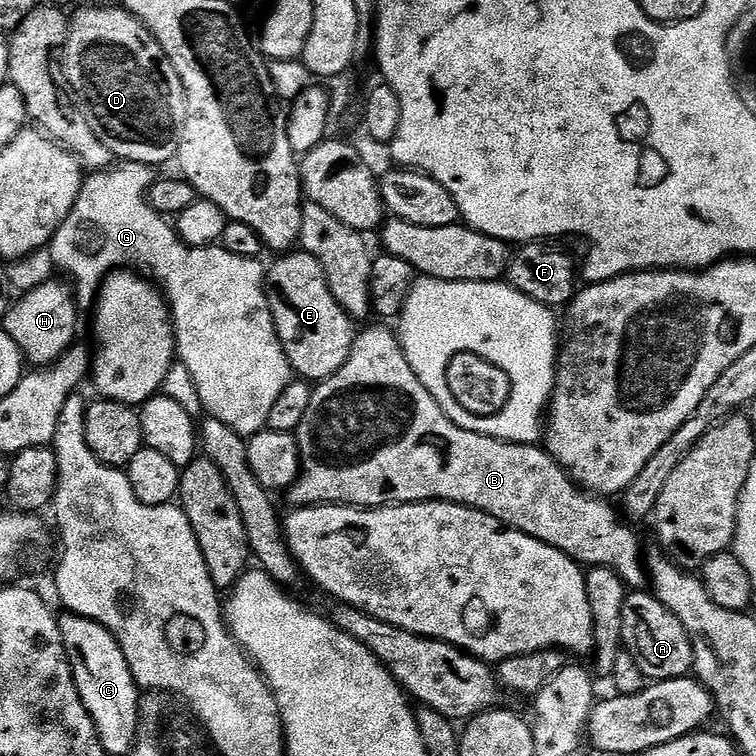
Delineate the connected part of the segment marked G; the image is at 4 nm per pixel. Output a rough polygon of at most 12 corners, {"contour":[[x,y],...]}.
{"contour":[[153,165],[85,179],[50,245],[81,309],[164,287],[205,413],[245,438],[294,379],[265,265],[189,248]]}

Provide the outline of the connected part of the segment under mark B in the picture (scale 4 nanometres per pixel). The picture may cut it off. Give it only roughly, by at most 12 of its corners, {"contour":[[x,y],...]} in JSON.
{"contour":[[391,327],[294,433],[296,508],[444,500],[649,583],[640,540],[543,447],[458,426]]}

